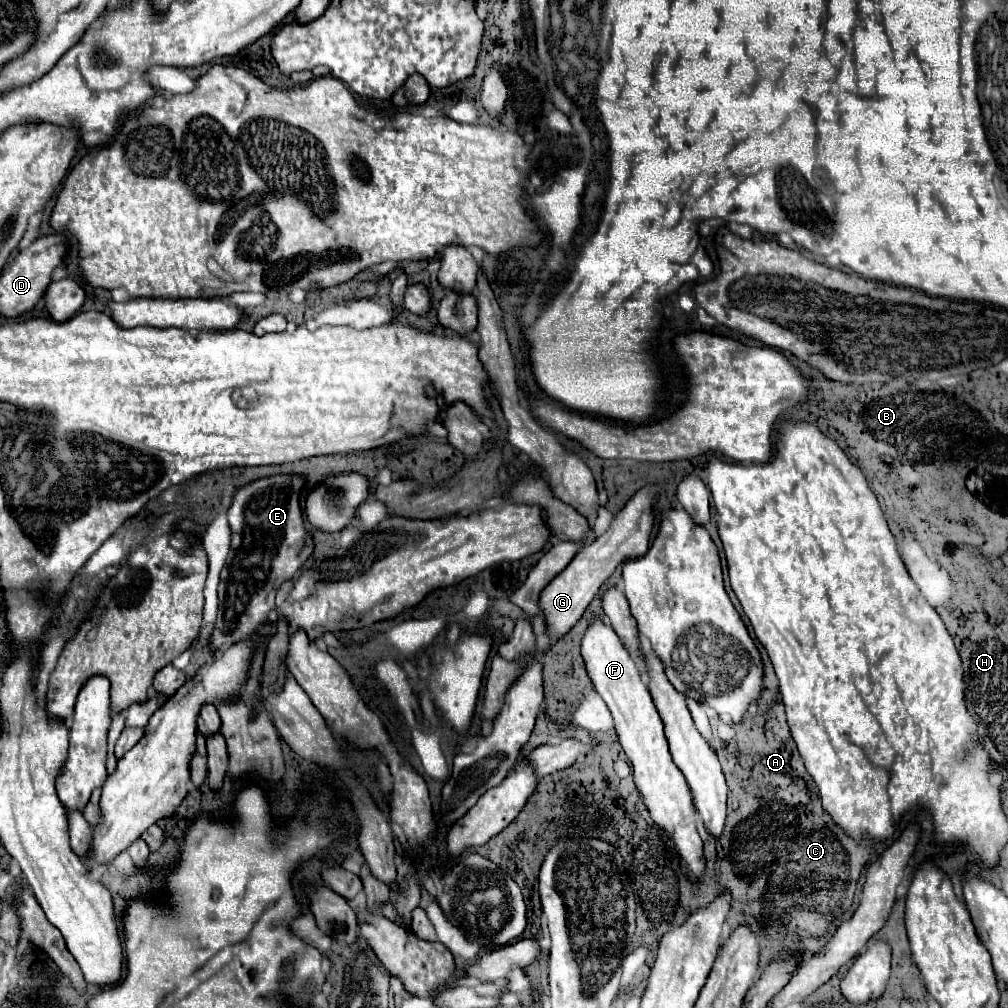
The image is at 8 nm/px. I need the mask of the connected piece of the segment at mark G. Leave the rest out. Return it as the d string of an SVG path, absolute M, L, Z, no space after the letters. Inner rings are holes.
M654 486L642 488L628 504L626 508L612 520L610 528L596 538L592 544L586 544L572 562L542 590L538 598L538 606L542 610L544 622L546 622L546 634L548 634L548 646L560 640L572 626L582 618L584 610L596 596L598 588L610 578L610 574L616 570L616 566L622 560L642 556L648 550L648 540L652 532L652 496L656 494Z

